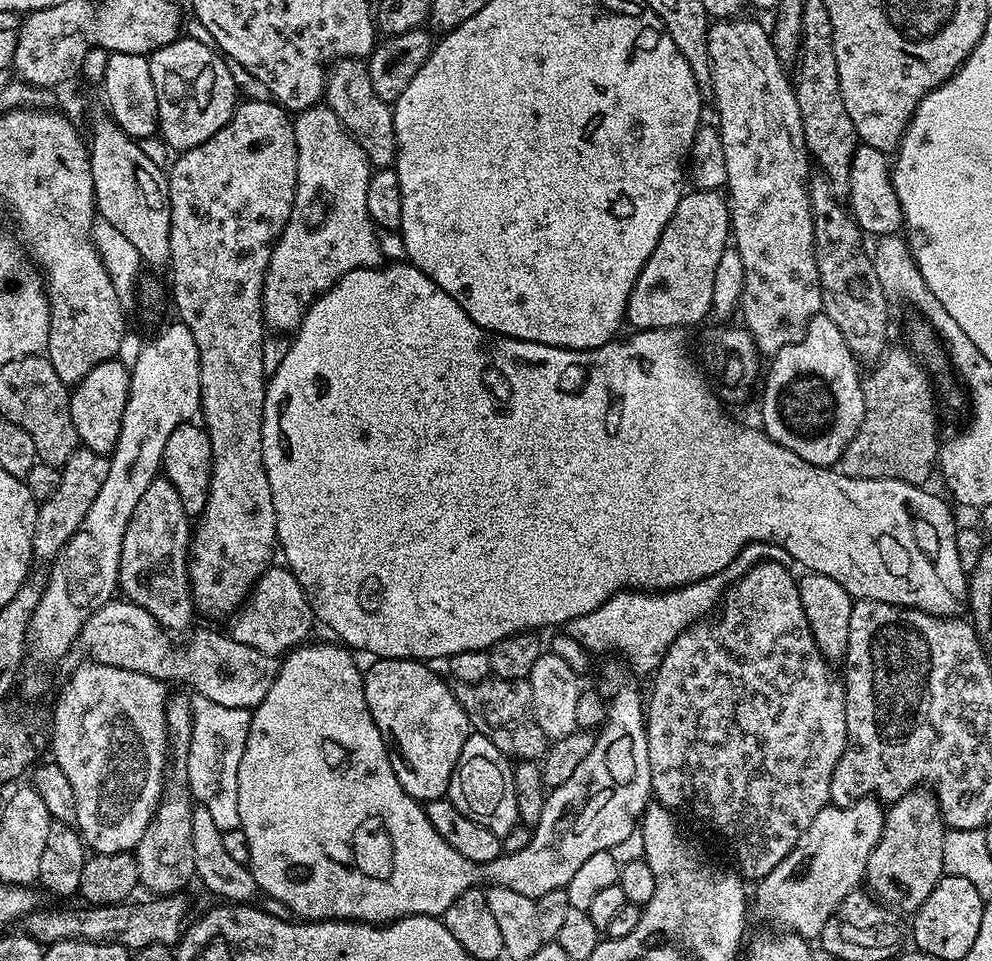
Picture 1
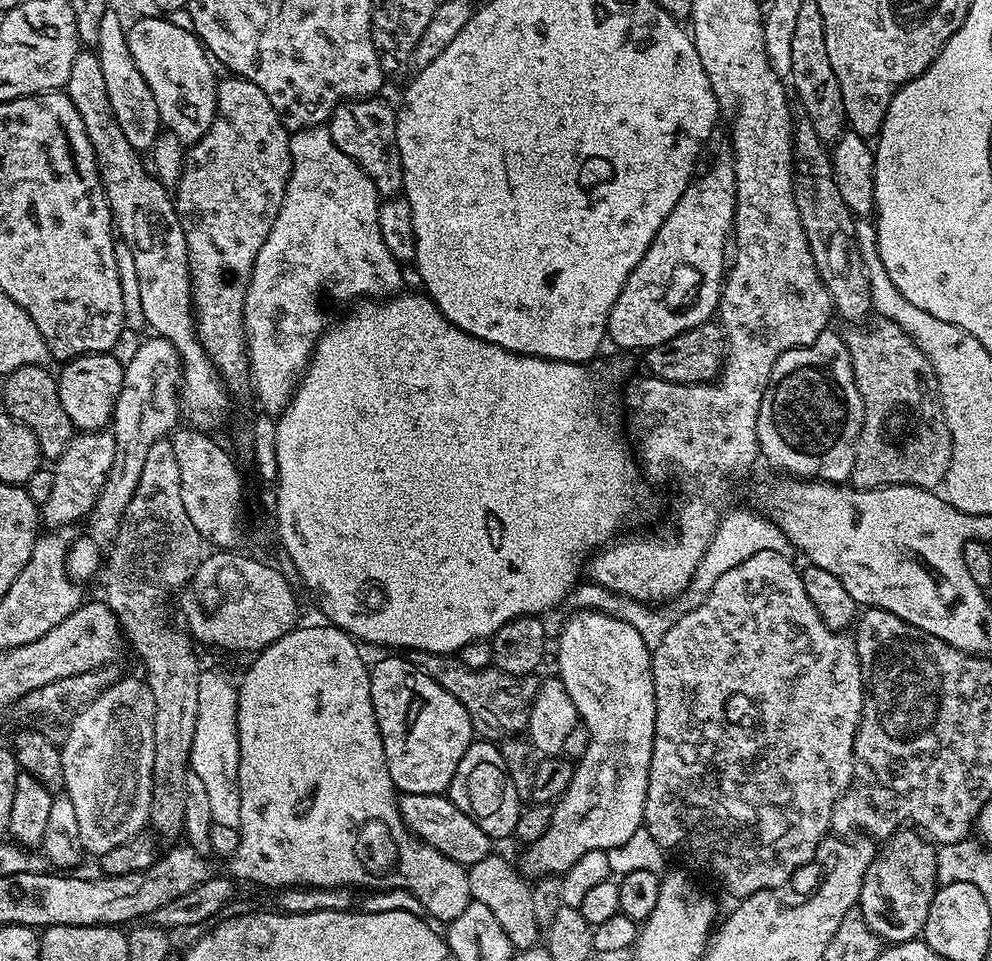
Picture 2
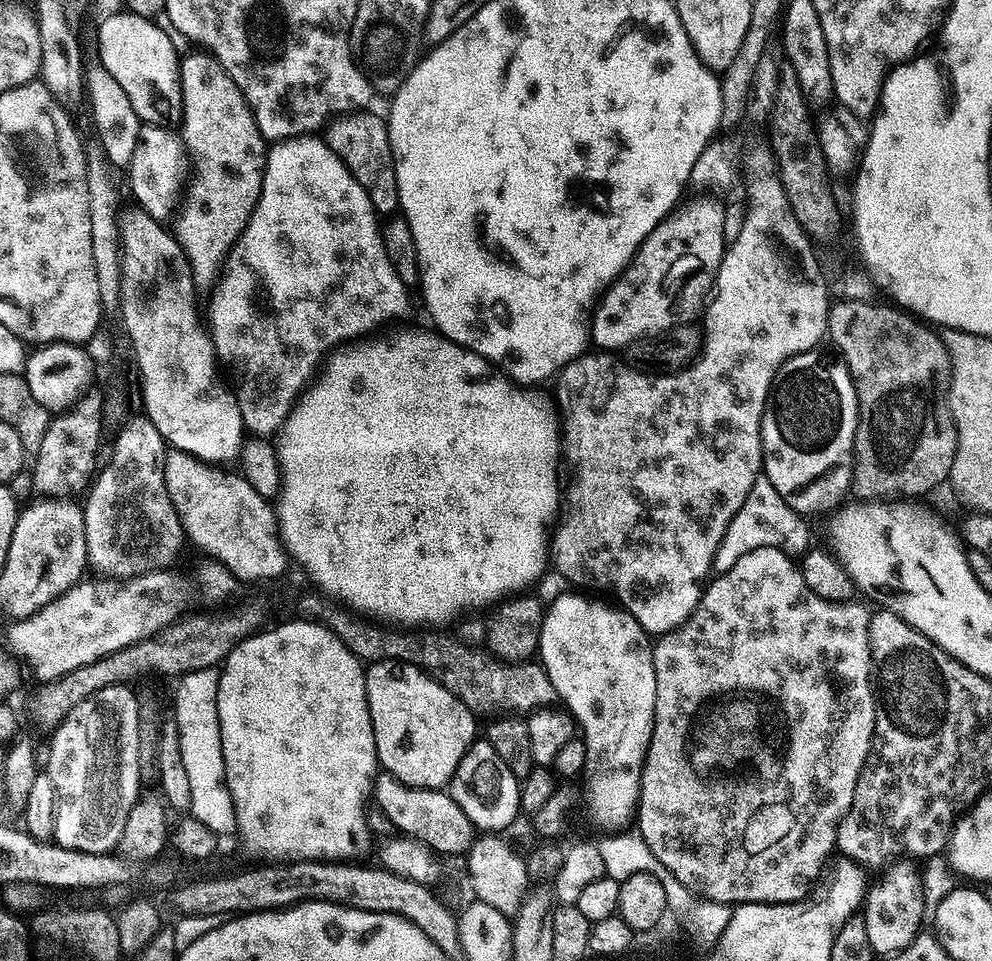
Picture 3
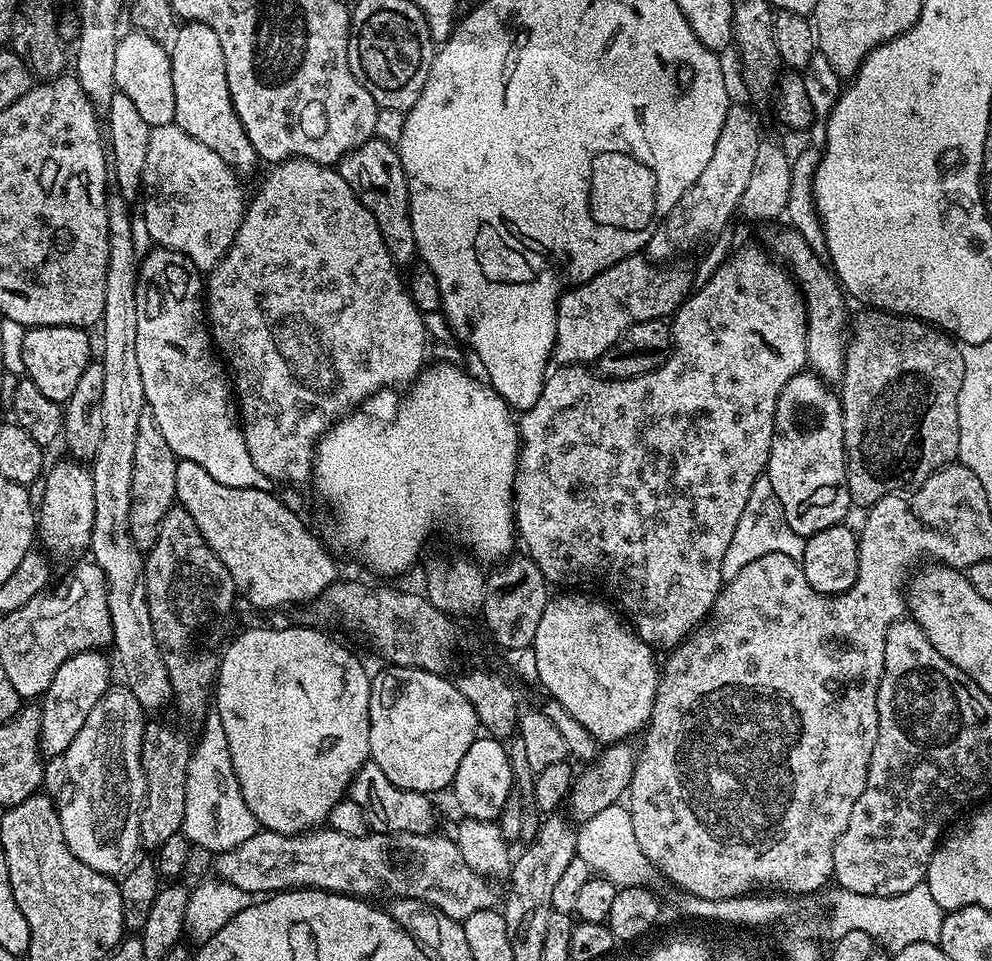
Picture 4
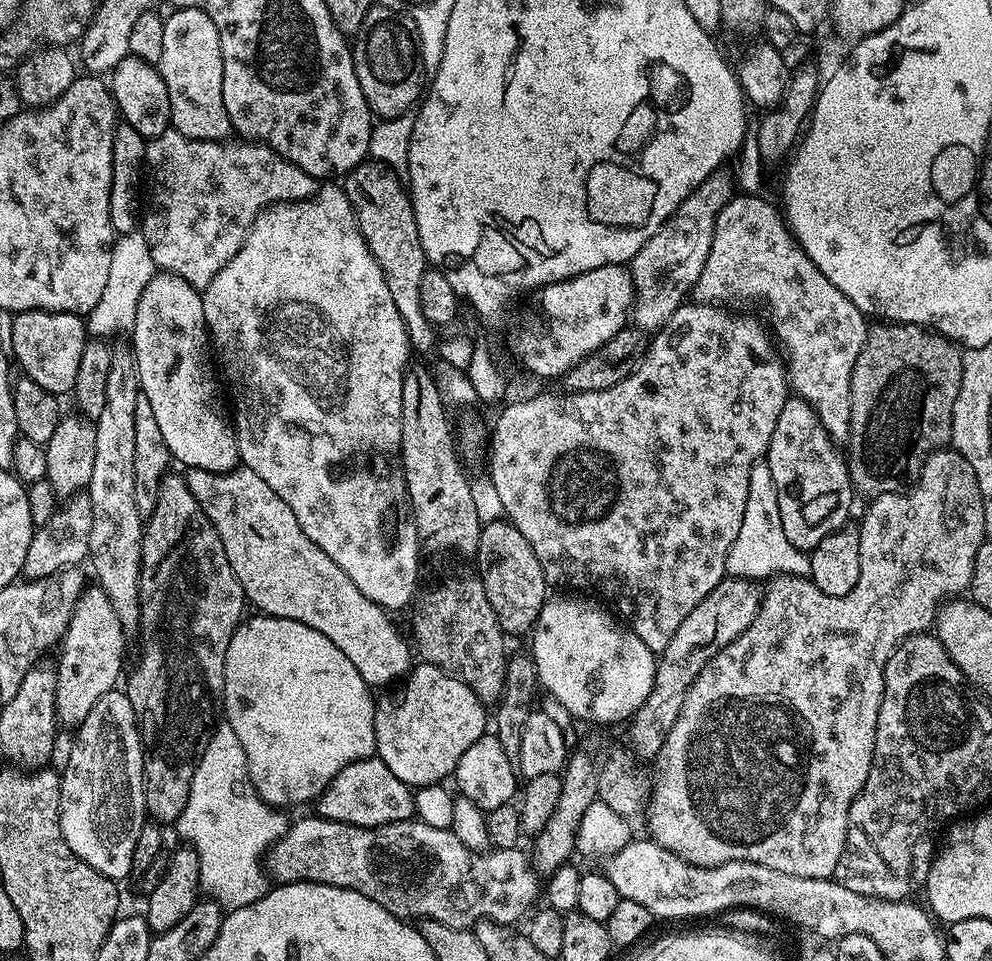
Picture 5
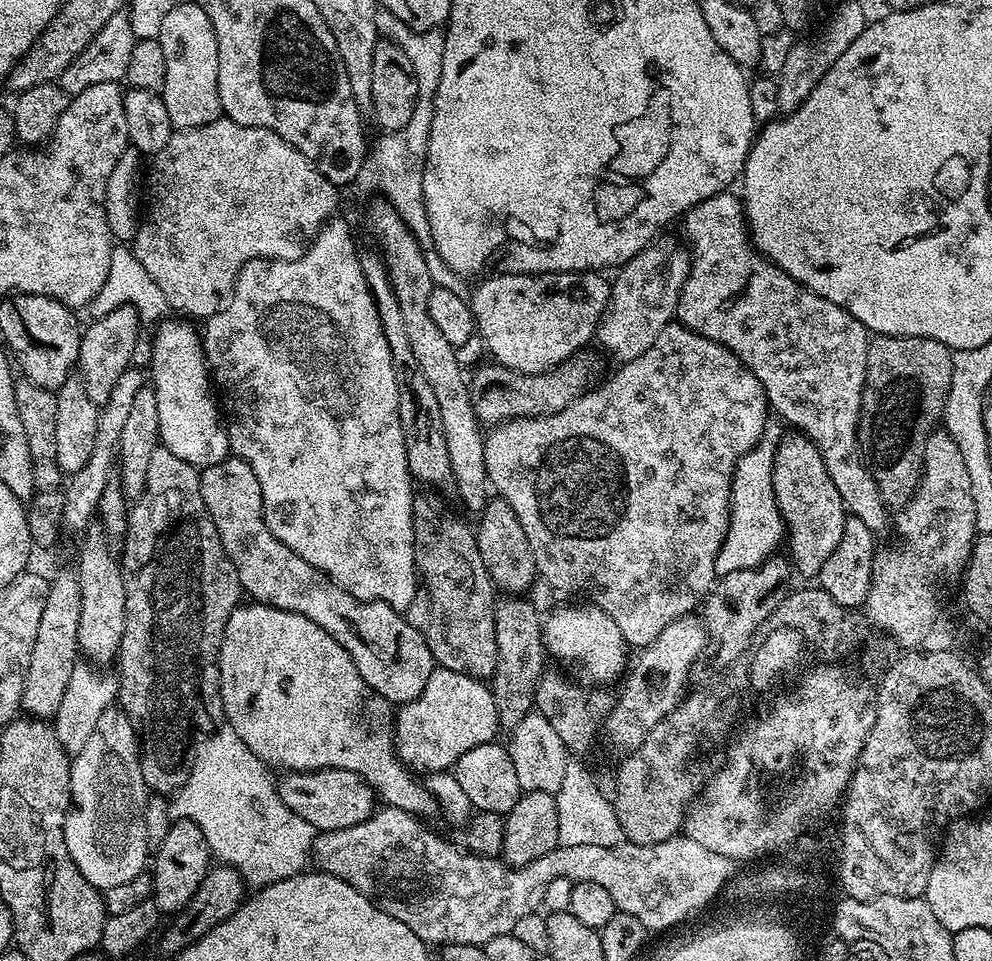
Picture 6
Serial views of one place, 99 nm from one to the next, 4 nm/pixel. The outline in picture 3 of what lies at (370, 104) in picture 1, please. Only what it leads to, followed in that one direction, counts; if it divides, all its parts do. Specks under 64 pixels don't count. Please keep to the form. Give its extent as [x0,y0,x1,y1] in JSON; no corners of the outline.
[326,114,400,218]

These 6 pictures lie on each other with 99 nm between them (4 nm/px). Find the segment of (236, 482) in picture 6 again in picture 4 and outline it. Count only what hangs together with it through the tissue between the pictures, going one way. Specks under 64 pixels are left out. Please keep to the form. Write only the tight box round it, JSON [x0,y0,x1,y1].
[174,460,338,610]

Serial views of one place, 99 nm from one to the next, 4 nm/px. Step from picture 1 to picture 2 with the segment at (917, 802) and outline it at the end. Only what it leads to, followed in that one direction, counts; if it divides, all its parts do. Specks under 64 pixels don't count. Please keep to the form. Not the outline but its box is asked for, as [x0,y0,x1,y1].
[858,826,938,945]

